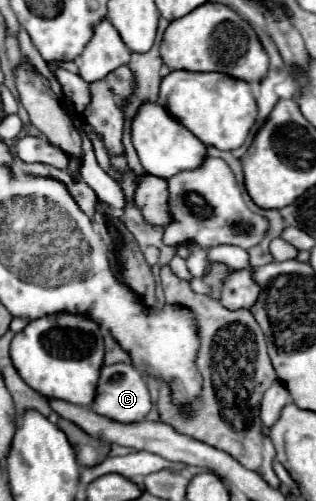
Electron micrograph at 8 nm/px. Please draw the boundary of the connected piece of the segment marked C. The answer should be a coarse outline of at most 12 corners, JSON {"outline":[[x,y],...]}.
{"outline":[[128,363],[102,367],[92,409],[134,423],[152,399]]}

